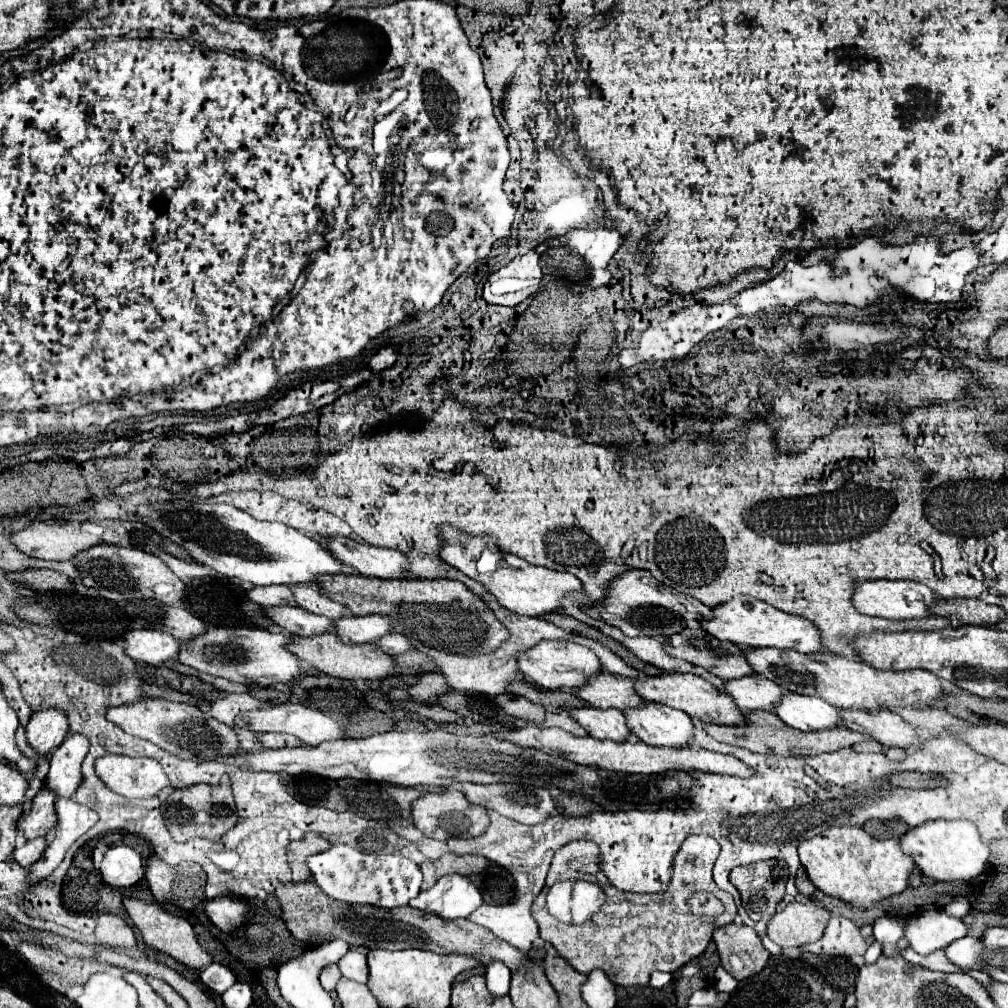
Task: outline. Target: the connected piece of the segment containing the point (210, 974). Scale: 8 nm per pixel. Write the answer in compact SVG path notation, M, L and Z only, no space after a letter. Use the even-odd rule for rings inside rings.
M213 962L211 966L207 966L203 972L201 972L201 982L211 988L213 992L217 994L223 994L227 988L231 988L235 984L235 976L229 968Z

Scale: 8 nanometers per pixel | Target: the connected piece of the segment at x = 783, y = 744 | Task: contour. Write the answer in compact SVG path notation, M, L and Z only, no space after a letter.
M749 712L747 714L749 724L747 726L715 726L715 724L705 724L707 734L711 734L715 740L731 744L731 746L741 746L751 752L775 752L783 756L811 756L811 754L821 754L821 752L835 752L839 748L853 746L855 742L861 740L871 740L869 736L863 736L859 732L851 732L849 728L833 728L825 732L799 732L795 728L787 728L783 720L775 716L775 712Z

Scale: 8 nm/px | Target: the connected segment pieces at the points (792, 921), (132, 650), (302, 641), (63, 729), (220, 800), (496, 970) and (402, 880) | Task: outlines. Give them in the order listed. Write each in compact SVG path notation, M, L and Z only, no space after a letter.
M791 902L769 922L769 938L781 948L803 946L819 940L829 920L829 910L813 902Z
M131 630L125 634L125 650L127 654L143 664L163 666L169 660L177 660L179 656L179 640L175 640L167 632L159 630Z
M331 632L311 636L311 638L295 636L287 648L291 648L291 652L297 654L301 660L307 660L309 664L313 664L317 670L321 670L329 676L343 678L343 680L359 680L359 678L361 680L385 680L385 678L397 676L395 660L389 654L381 652L379 646L375 646L375 644L349 646L349 644L343 644L339 640L339 636L335 636Z
M39 708L33 712L27 728L27 740L39 754L51 754L69 732L67 714L57 708Z
M197 784L197 786L173 790L165 798L161 812L163 812L165 824L167 824L175 842L187 842L187 840L193 840L193 838L207 838L207 840L217 842L239 820L235 800L233 800L233 792L231 792L229 784L221 784L221 786Z
M491 962L487 964L487 972L491 980L491 985L487 985L489 992L493 996L505 996L509 992L509 980L511 980L509 968L501 962Z
M331 846L307 858L315 884L331 898L347 904L371 904L381 908L405 906L421 892L421 870L399 854L363 854L351 846Z

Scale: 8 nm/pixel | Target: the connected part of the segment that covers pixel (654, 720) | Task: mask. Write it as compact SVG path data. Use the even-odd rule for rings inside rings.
M649 702L643 708L627 708L625 710L627 724L635 736L641 738L641 742L657 748L687 748L693 740L693 720L681 710L675 710L671 706Z

